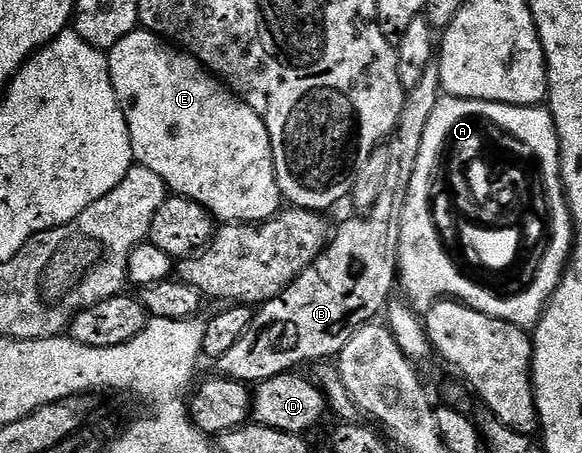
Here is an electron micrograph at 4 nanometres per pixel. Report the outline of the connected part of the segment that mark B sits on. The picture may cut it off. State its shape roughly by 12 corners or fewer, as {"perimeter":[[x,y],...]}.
{"perimeter":[[430,64],[387,143],[383,192],[254,313],[220,377],[256,384],[336,359],[388,307]]}

